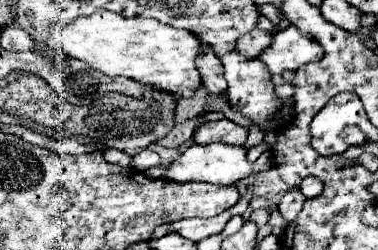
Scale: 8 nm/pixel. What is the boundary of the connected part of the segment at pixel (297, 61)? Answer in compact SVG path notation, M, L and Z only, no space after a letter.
M290 25L288 29L274 35L272 45L260 55L272 75L282 73L286 69L296 71L300 65L310 61L320 61L324 57L324 49L312 37L300 33L298 27Z

